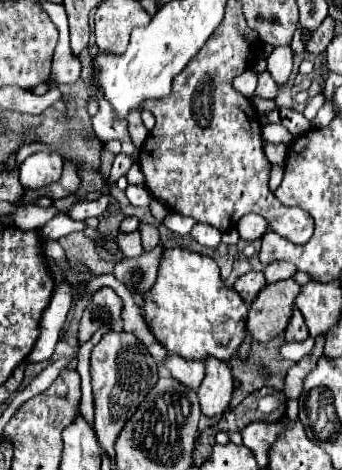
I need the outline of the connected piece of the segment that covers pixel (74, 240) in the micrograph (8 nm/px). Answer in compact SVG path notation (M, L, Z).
M80 231L62 237L60 245L72 263L84 263L95 275L112 273L114 270L116 263L100 259L90 239L86 239Z

